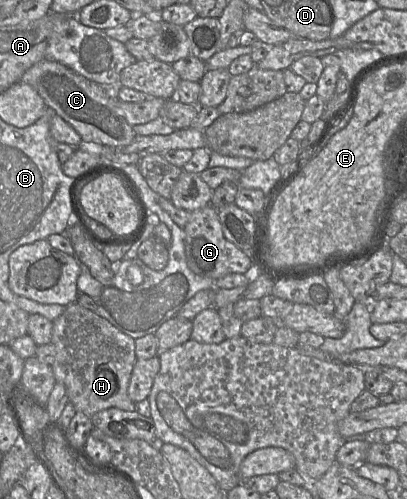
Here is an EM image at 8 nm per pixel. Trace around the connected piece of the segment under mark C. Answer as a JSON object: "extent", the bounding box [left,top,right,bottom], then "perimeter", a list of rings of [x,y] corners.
{"extent":[21,58,136,148],"perimeter":[[[45,58],[28,69],[21,82],[32,86],[42,97],[47,107],[53,109],[81,136],[82,141],[123,148],[129,145],[136,134],[116,106],[113,90],[76,73],[49,58]]]}

